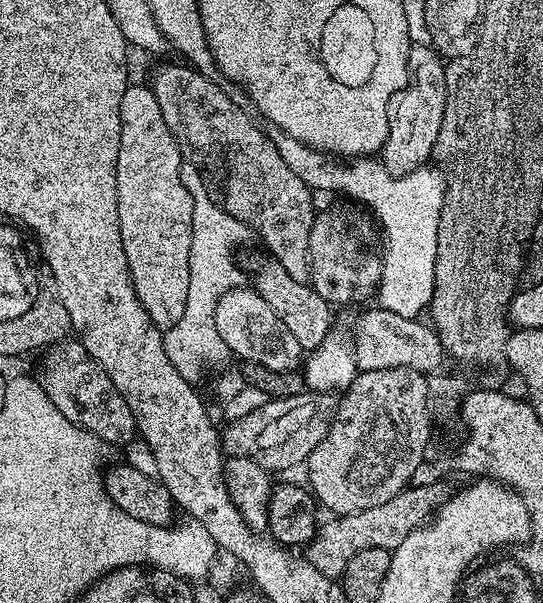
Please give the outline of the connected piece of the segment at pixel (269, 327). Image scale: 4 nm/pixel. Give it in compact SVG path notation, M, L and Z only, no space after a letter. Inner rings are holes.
M238 286L223 296L215 306L215 324L223 342L227 342L234 357L242 356L242 361L267 366L276 372L296 372L303 364L303 350L291 330L279 322L275 310L263 302L263 298L252 287Z

